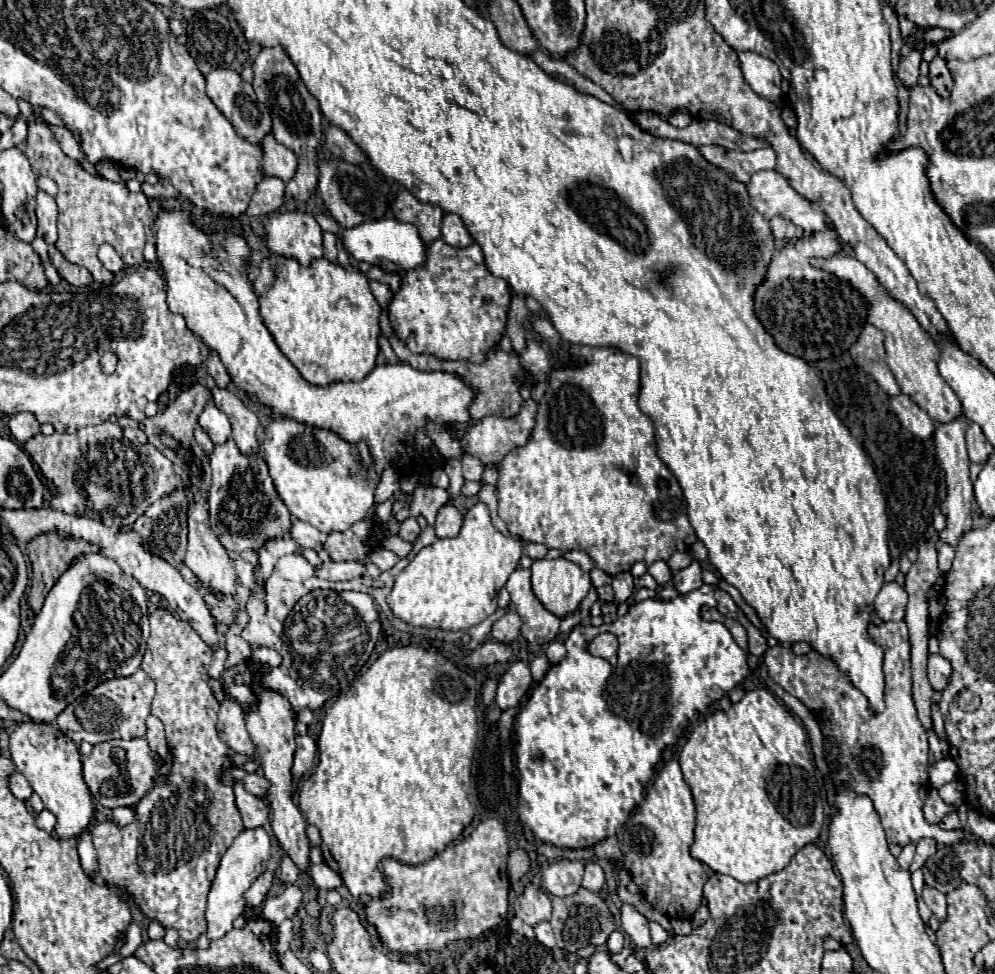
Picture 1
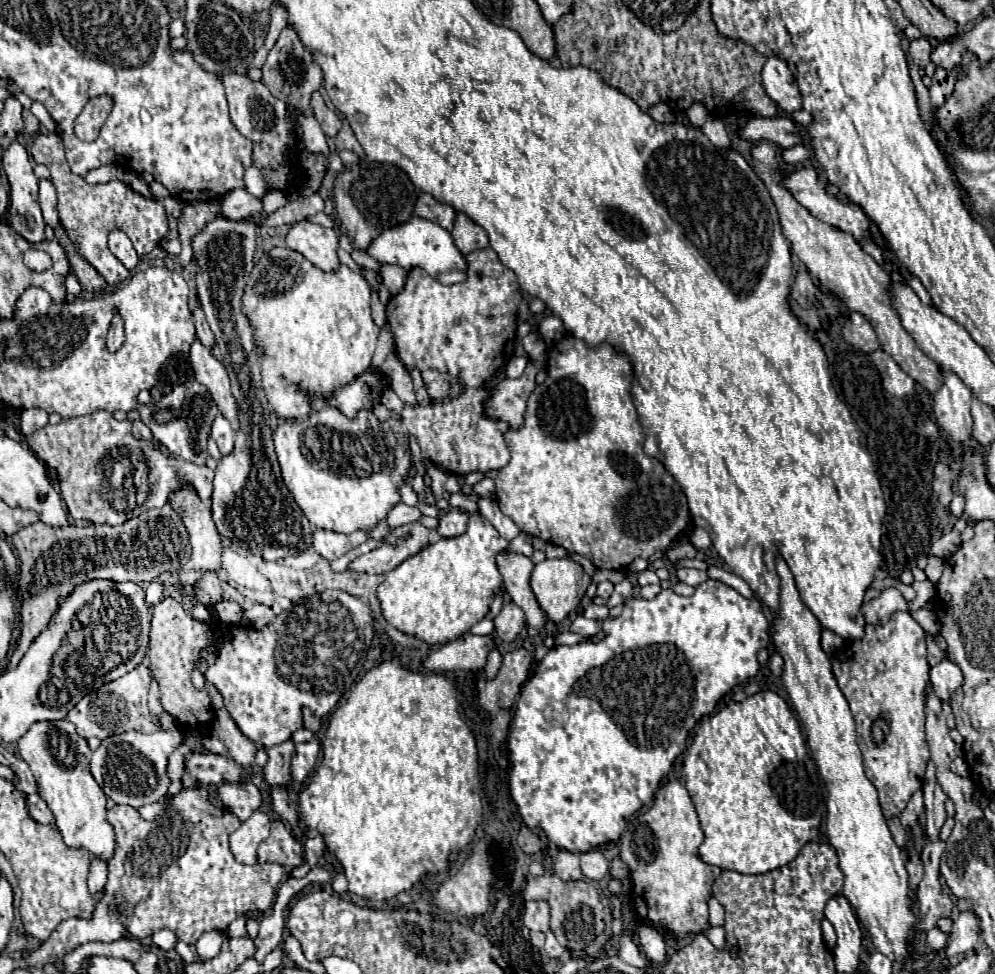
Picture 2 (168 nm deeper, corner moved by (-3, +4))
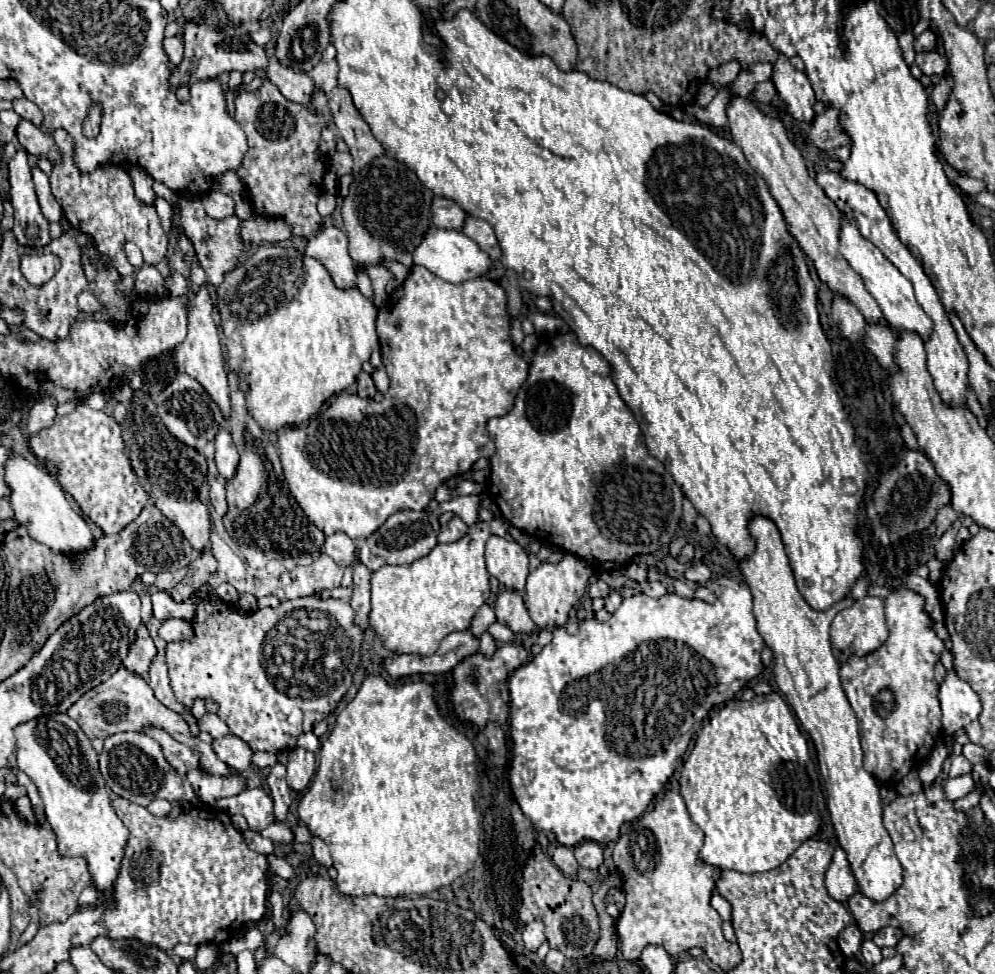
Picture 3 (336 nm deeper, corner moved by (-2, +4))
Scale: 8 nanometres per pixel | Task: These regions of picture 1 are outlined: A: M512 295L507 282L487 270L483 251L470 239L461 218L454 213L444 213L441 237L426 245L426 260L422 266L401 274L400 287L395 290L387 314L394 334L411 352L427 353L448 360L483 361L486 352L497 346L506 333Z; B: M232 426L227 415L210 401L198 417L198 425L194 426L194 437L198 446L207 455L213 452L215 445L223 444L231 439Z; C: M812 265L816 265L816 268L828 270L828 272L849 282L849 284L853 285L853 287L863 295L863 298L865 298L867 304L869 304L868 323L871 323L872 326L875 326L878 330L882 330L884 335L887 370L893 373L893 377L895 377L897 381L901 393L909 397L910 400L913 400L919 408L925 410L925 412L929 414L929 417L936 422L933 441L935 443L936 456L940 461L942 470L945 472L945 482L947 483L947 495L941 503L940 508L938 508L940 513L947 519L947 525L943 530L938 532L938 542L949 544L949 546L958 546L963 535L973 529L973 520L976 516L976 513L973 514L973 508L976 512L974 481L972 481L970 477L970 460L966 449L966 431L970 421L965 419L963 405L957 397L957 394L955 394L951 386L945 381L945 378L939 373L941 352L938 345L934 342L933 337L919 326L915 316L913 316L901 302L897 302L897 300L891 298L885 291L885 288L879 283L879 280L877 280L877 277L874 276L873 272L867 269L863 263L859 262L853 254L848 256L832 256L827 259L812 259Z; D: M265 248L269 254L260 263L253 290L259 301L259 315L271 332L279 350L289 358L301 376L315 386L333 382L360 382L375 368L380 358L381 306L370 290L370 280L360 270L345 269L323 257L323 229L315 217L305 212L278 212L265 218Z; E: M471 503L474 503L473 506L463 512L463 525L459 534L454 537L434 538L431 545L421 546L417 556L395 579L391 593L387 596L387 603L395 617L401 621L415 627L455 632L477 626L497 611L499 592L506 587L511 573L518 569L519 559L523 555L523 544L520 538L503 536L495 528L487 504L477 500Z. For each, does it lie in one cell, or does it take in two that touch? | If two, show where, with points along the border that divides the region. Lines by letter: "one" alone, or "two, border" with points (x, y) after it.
A: two, border (440, 238), (454, 247), (464, 247), (473, 243)
B: two, border (197, 425), (207, 435), (216, 444)
C: two, border (963, 415), (958, 415), (946, 423), (936, 423)
D: two, border (269, 254), (293, 257), (303, 265), (322, 257)
E: one

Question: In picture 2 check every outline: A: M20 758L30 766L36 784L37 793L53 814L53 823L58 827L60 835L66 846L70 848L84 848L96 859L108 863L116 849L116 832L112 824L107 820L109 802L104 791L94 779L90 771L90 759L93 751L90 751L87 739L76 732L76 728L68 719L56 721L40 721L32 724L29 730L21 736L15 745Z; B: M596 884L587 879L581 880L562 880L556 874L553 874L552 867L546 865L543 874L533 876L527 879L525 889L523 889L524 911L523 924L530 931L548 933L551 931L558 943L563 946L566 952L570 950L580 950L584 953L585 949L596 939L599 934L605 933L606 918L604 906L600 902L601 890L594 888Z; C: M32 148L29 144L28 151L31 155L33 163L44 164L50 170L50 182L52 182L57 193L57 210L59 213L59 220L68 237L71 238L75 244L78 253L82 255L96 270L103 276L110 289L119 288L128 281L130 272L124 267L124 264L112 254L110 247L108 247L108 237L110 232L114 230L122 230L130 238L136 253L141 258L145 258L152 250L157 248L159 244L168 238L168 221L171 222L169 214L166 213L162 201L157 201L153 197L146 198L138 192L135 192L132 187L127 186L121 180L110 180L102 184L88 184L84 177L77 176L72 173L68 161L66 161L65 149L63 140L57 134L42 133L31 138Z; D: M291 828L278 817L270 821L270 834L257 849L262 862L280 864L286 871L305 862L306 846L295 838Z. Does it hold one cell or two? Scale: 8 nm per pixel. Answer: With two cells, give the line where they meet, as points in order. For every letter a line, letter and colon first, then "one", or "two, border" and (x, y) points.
A: one
B: two, border (524, 902), (541, 899), (547, 903), (549, 907), (549, 930)
C: one
D: one

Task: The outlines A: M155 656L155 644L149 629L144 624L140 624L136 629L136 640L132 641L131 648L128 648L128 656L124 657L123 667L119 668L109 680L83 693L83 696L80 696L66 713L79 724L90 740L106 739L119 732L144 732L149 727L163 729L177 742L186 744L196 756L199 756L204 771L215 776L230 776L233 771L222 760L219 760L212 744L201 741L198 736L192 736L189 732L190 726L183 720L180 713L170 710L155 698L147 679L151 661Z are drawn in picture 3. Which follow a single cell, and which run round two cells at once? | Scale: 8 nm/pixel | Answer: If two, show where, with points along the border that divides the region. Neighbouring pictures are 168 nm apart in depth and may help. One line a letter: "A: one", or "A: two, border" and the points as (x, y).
A: two, border (123, 667), (135, 673), (146, 678)

